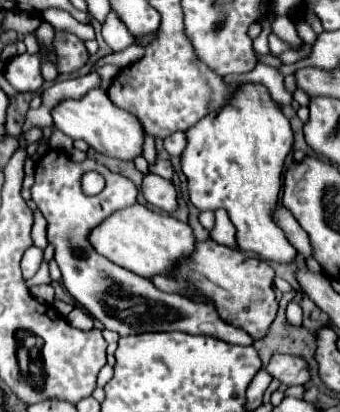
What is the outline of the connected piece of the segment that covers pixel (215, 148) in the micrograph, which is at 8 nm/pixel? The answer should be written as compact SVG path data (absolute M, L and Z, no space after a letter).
M247 82L203 124L205 128L195 124L187 130L189 144L181 156L181 168L189 182L189 200L199 210L225 208L237 228L237 244L243 252L255 252L269 262L293 262L297 258L295 246L283 236L273 216L279 206L283 162L293 148L289 120L263 84Z

